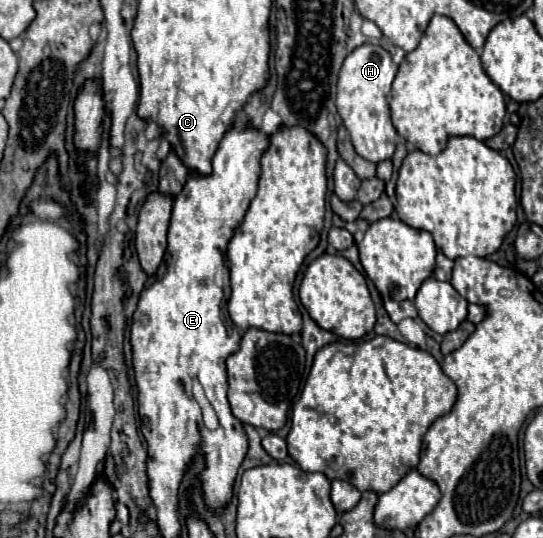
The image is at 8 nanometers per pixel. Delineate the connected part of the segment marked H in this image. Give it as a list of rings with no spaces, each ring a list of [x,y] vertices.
[[[362,45],[354,49],[342,63],[337,81],[336,109],[350,133],[352,145],[360,157],[370,163],[388,161],[396,149],[396,129],[390,121],[388,99],[398,67],[386,49],[378,45]]]

